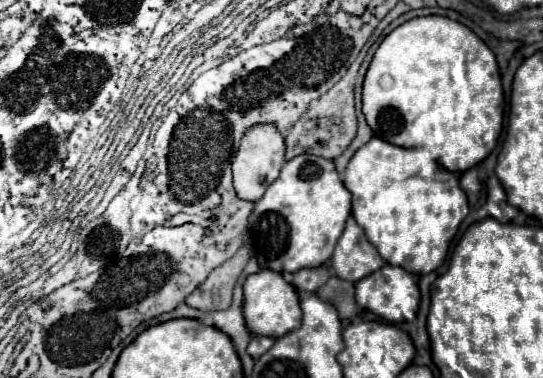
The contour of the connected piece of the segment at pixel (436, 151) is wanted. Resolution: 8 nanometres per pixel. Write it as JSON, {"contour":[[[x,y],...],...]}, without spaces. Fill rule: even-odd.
{"contour":[[[447,16],[413,18],[379,44],[363,82],[363,114],[375,136],[403,148],[425,148],[443,168],[461,174],[497,146],[503,129],[503,73],[489,46],[461,22]]]}

